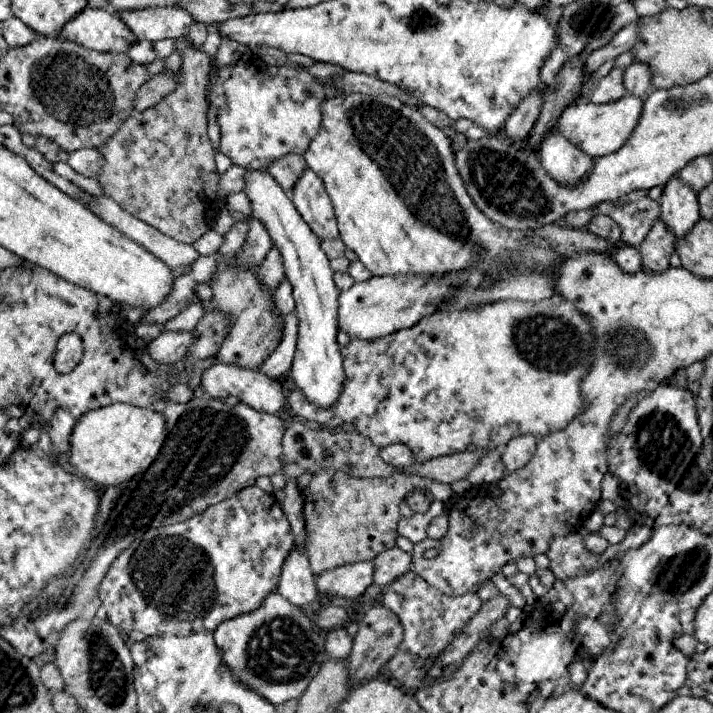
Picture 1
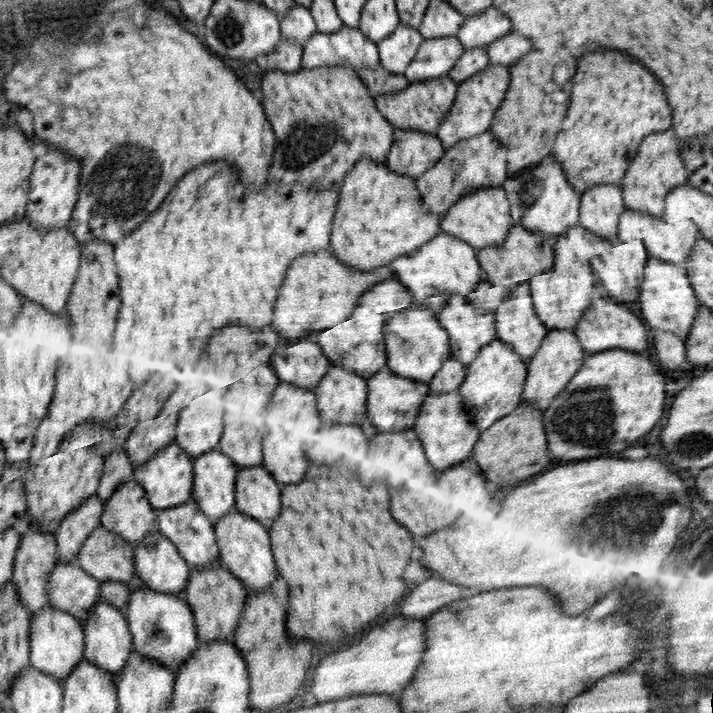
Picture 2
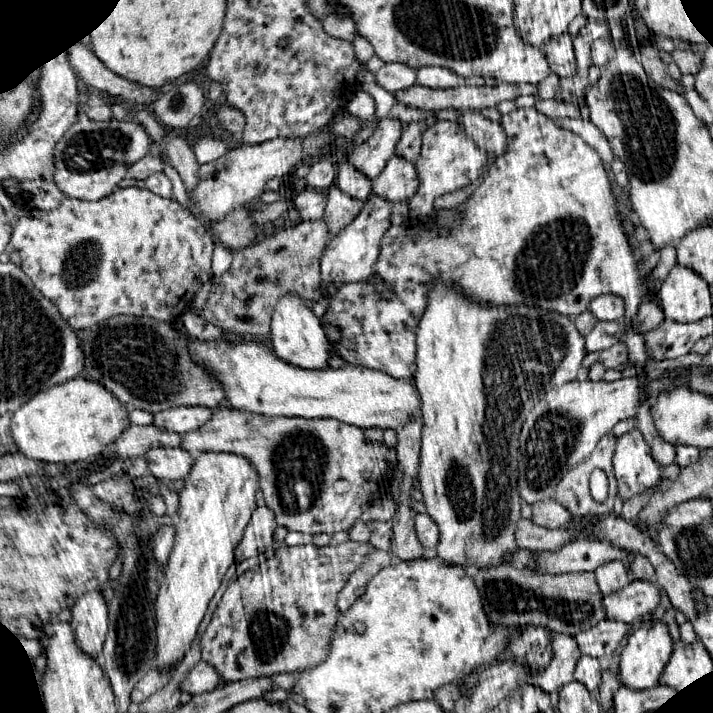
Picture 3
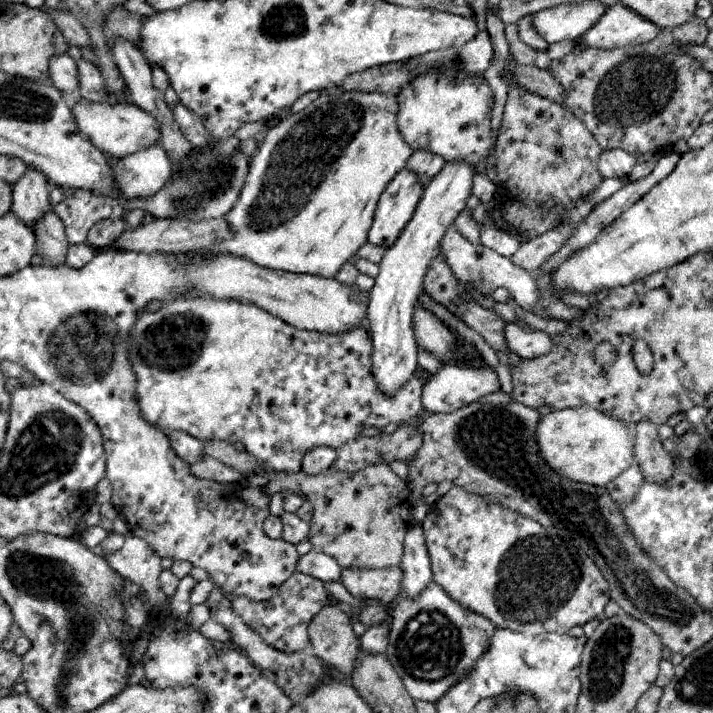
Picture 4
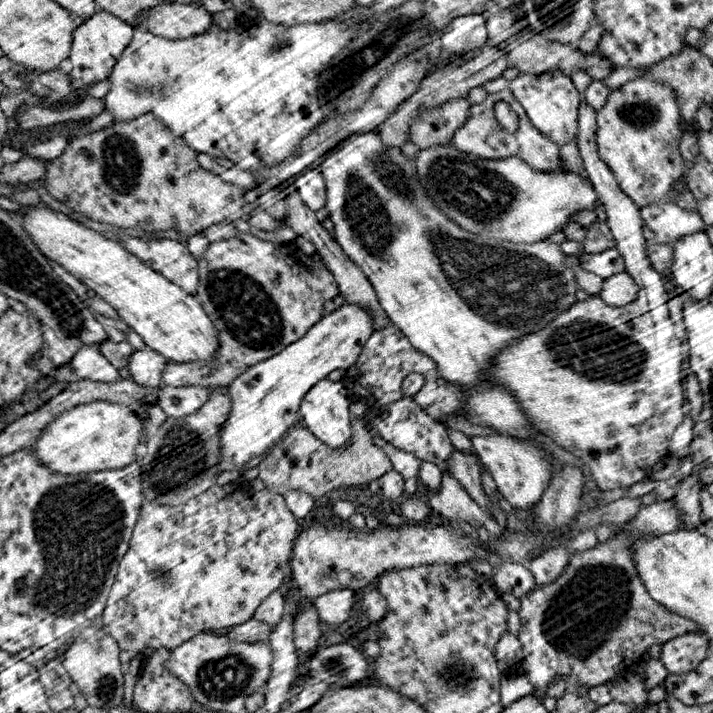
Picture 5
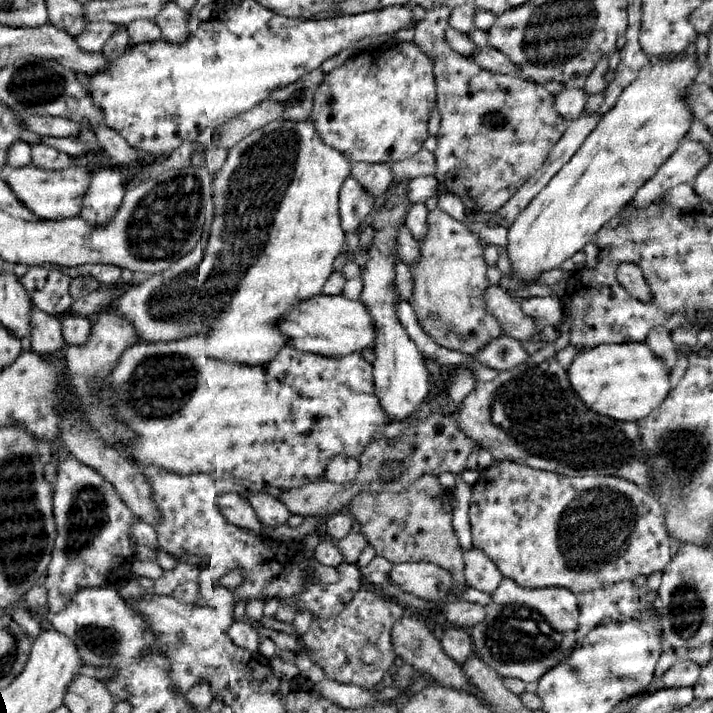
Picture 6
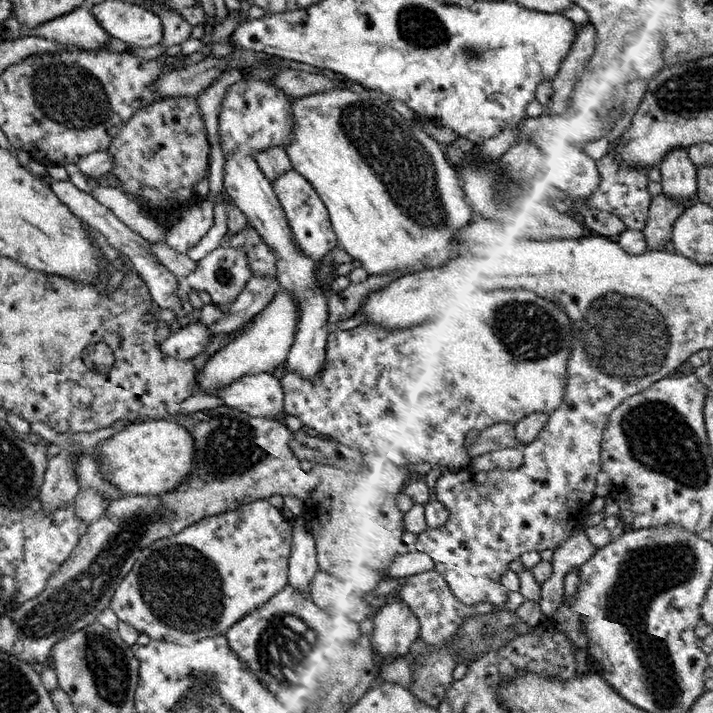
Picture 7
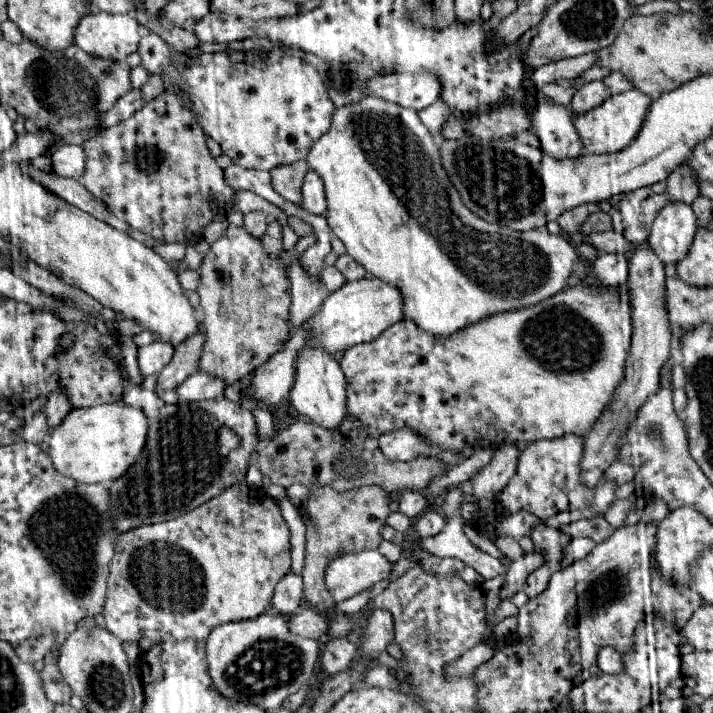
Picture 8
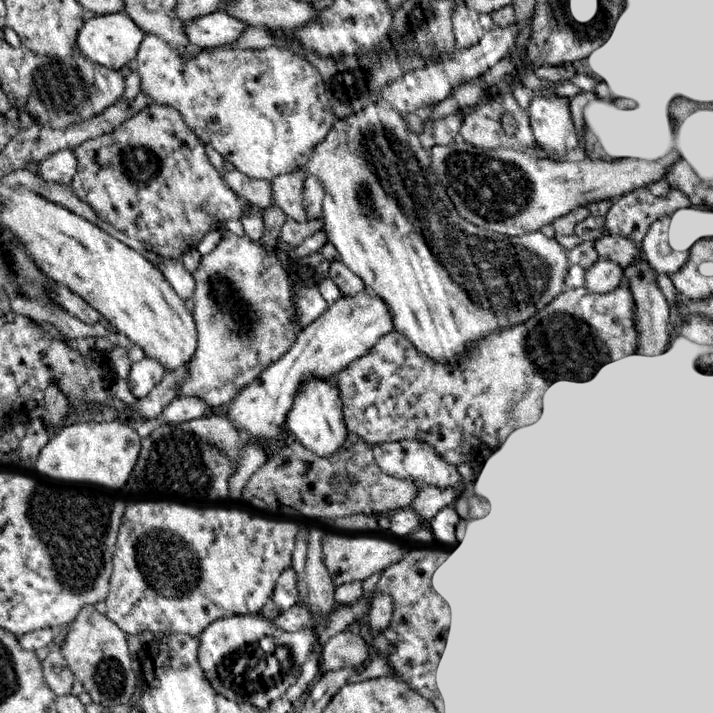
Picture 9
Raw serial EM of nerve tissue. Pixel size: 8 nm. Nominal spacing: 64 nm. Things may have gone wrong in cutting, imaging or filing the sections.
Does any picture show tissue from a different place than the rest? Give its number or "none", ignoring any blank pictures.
2

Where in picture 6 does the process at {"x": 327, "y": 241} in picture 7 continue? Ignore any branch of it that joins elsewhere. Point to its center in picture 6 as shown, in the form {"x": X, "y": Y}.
{"x": 355, "y": 204}

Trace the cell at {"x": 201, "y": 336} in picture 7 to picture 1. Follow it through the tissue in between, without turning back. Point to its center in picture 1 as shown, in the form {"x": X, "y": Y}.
{"x": 172, "y": 347}

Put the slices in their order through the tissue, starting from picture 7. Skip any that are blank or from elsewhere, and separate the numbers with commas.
7, 4, 1, 6, 8, 9, 3, 5

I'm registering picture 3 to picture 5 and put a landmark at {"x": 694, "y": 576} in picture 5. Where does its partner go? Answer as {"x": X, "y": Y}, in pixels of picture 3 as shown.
{"x": 547, "y": 0}

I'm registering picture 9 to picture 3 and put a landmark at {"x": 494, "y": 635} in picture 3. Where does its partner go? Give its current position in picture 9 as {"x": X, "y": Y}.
{"x": 323, "y": 57}

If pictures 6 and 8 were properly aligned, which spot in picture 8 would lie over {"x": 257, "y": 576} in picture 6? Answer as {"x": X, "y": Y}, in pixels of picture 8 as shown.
{"x": 509, "y": 528}

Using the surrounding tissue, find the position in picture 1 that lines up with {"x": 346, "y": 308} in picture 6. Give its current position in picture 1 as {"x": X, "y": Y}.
{"x": 349, "y": 296}

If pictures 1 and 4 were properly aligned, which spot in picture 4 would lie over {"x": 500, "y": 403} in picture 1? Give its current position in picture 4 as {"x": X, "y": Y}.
{"x": 212, "y": 403}

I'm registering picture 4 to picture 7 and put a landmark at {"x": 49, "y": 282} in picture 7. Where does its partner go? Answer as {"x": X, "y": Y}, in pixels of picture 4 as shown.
{"x": 650, "y": 279}

